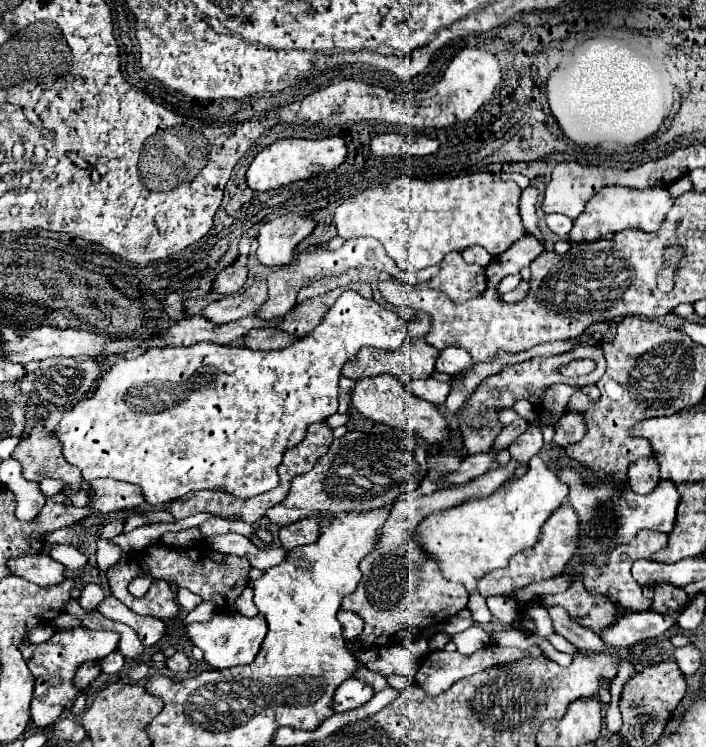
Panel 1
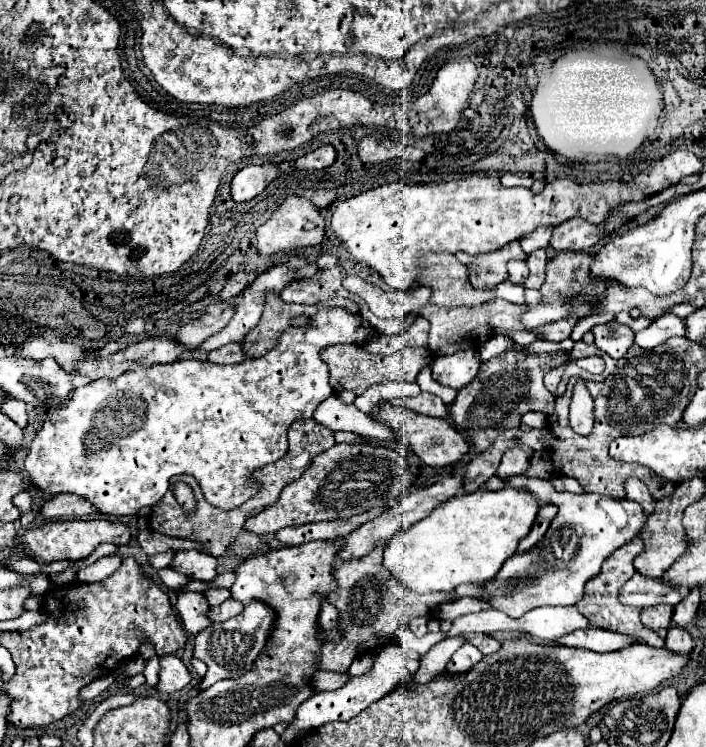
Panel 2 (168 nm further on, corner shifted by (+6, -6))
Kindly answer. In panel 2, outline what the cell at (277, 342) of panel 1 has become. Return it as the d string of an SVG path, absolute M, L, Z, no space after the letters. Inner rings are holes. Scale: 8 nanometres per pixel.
M229 343L221 349L215 349L215 351L207 353L209 363L241 363L243 359L247 359L247 357L245 357L239 343Z

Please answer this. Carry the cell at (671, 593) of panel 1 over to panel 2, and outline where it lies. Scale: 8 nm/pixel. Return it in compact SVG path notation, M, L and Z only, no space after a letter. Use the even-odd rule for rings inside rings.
M669 605L645 609L645 611L641 611L641 623L645 627L653 629L661 639L665 639L667 629L671 625L671 615L673 615L673 607L669 607Z

